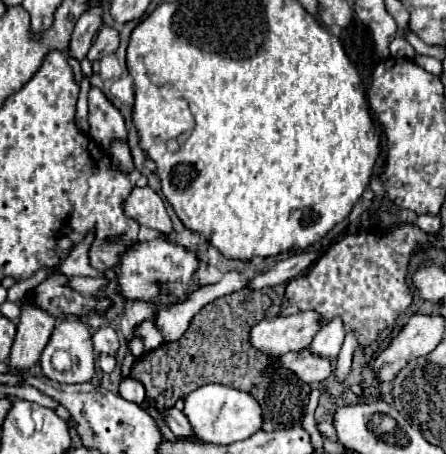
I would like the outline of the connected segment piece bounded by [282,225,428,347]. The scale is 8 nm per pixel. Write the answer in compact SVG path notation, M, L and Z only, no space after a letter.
M402 225L382 235L350 233L318 257L308 275L294 277L286 285L282 313L292 315L316 309L324 317L324 323L340 315L346 331L356 331L360 347L364 347L408 309L412 295L406 285L406 267L414 247L426 241L428 235L414 225Z

